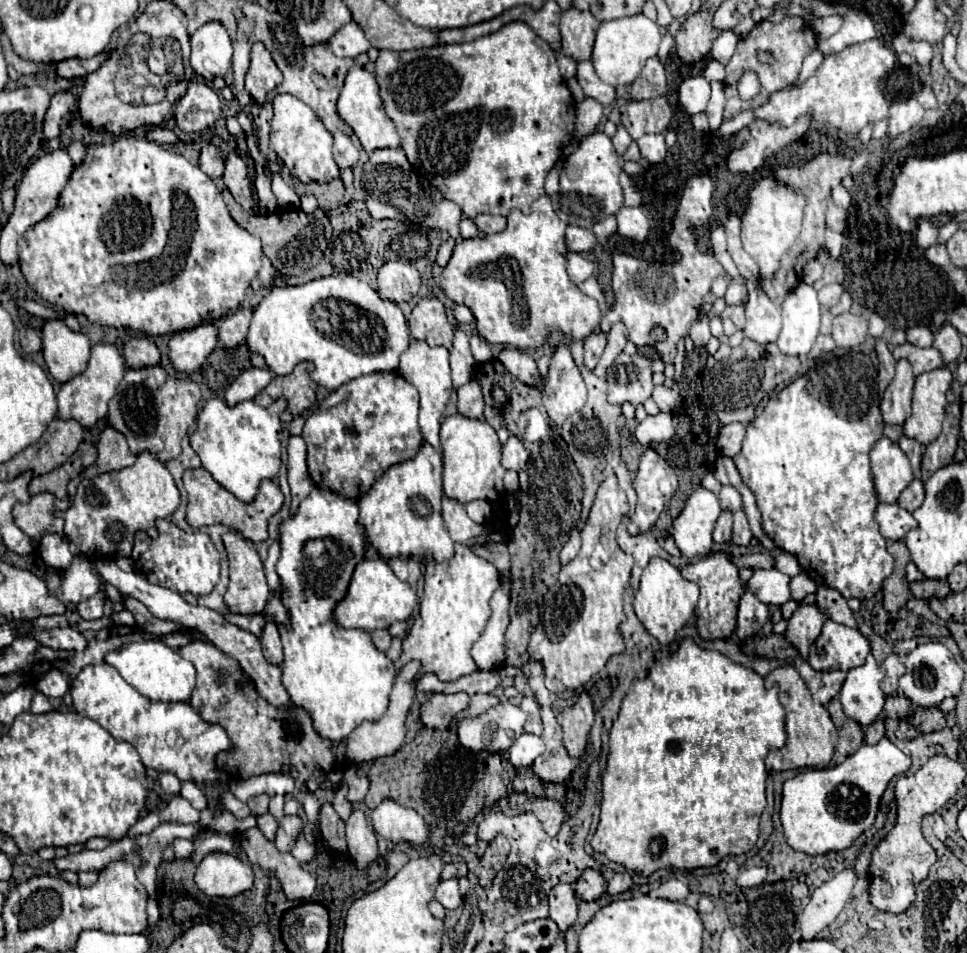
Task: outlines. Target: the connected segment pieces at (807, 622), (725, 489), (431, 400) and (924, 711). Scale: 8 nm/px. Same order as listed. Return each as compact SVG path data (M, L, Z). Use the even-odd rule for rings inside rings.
M804 602L798 604L796 612L788 620L786 638L798 648L804 660L808 656L808 648L820 636L820 630L826 620L828 614L822 608L818 608L818 604L804 604Z
M722 486L718 496L720 496L720 506L724 510L736 512L738 508L742 508L742 496L740 496L740 492L734 486Z
M412 340L408 350L400 358L400 368L398 374L404 376L420 394L420 432L428 444L432 444L436 450L442 450L440 446L440 418L442 410L448 404L450 392L452 392L452 378L450 378L450 366L448 366L448 350L442 346L430 348L426 342Z
M938 706L932 708L916 708L914 716L912 716L912 726L918 732L936 732L942 730L946 724L946 716Z

